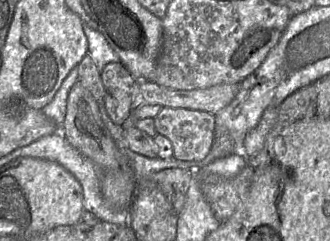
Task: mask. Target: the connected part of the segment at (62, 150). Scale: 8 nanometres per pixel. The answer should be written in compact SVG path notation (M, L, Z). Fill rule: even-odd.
M56 132L52 135L42 137L42 138L38 139L37 141L31 143L30 145L21 147L20 152L21 152L21 156L18 157L17 159L25 158L25 157L34 157L34 158L42 158L42 159L55 161L55 162L61 164L69 172L71 172L77 178L77 180L80 182L80 184L83 188L84 210L94 214L101 221L116 224L116 225L128 225L129 210L115 211L115 210L112 210L111 208L109 208L107 206L107 204L105 203L102 192L101 192L101 174L100 174L100 170L97 167L97 165L90 159L85 157L83 154L81 154L77 149L75 149L67 141L67 139L64 137L64 135L62 133Z

